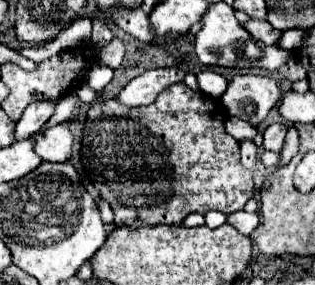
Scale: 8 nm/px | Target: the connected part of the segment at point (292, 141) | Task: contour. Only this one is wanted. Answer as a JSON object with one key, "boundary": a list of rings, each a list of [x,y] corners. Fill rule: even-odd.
{"boundary":[[[289,127],[289,133],[287,133],[287,143],[281,151],[281,163],[277,167],[283,167],[289,163],[289,159],[299,151],[299,131],[295,127]]]}

